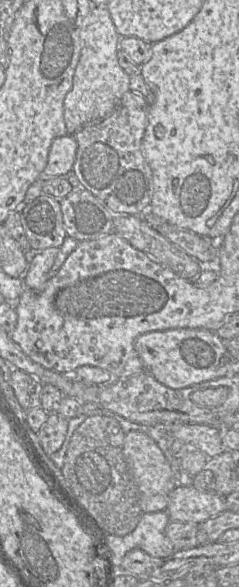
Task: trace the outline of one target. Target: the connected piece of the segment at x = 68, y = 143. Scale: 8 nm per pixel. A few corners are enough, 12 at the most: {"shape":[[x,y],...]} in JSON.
{"shape":[[55,138],[42,177],[66,176],[73,169],[77,141]]}

